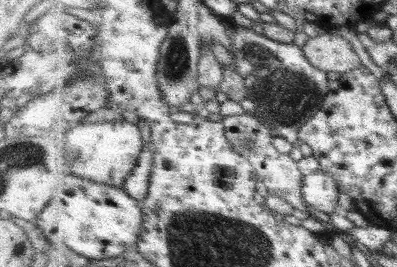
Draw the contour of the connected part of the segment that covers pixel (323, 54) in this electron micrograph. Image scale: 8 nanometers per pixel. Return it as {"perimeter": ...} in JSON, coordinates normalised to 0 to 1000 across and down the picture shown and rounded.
{"perimeter":[[[826,116],[781,142],[763,184],[786,240],[826,270],[869,273],[917,243],[879,150]]]}

